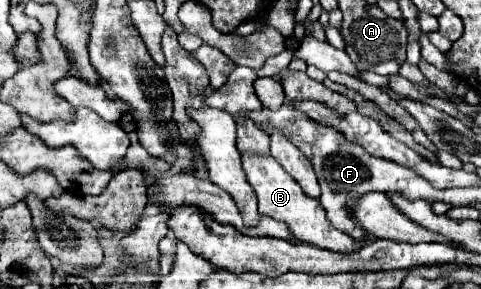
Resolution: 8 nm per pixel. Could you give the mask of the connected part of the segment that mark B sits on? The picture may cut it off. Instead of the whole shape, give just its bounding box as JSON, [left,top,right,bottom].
[243,156,357,254]

